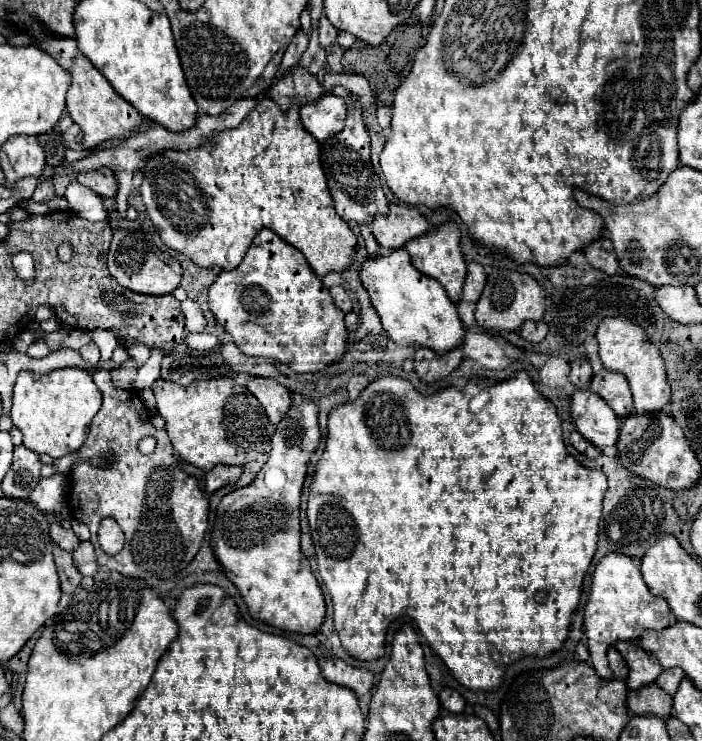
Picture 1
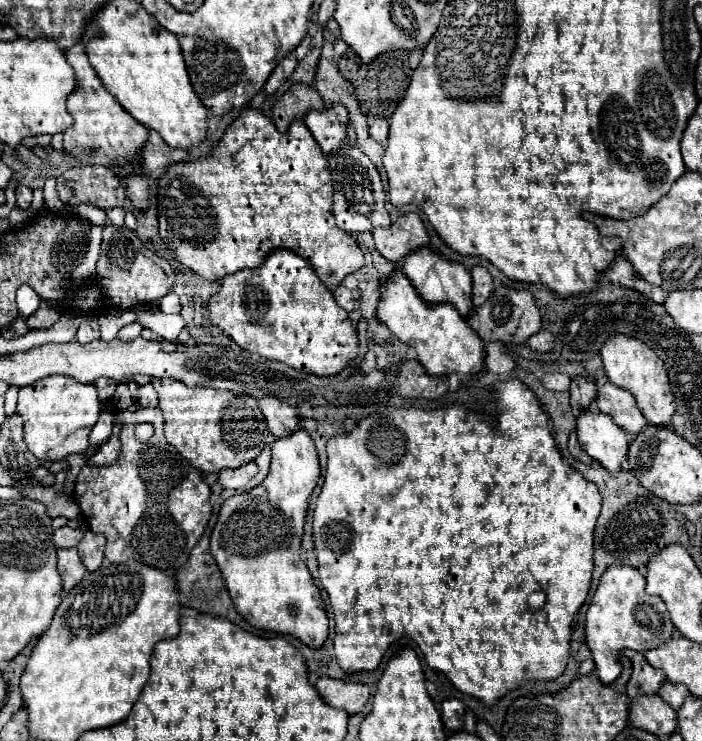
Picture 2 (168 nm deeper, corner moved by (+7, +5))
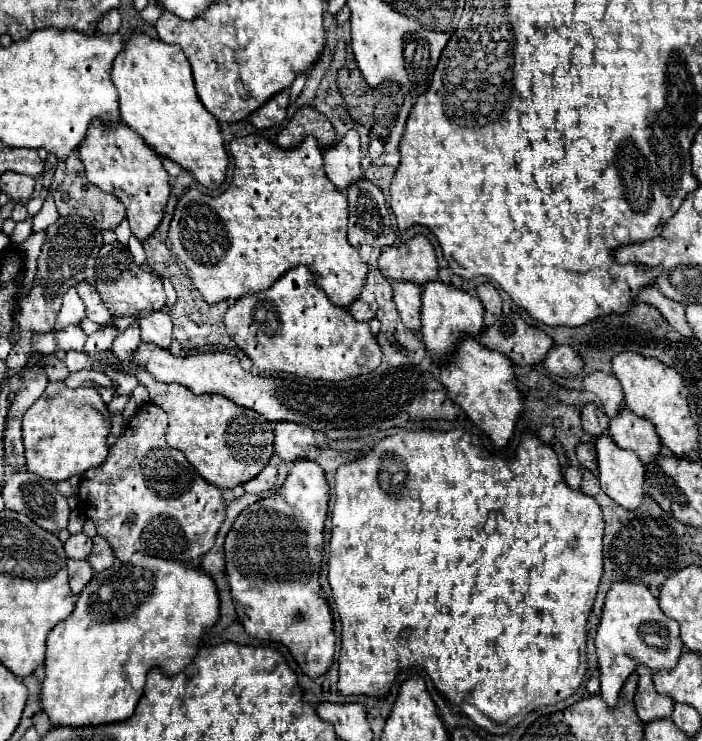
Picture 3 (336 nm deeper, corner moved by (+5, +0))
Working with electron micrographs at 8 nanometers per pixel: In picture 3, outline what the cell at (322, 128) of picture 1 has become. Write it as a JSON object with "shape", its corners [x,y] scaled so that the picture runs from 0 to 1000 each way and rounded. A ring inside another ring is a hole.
{"shape":[[[497,174],[486,190],[477,190],[469,198],[460,198],[463,233],[480,255],[491,255],[514,239],[514,201],[511,179]]]}

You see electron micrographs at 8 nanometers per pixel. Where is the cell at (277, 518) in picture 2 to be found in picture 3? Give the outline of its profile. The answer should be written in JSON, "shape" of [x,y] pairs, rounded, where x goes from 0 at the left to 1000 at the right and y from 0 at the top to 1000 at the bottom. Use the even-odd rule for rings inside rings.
{"shape":[[[426,617],[415,625],[415,638],[395,660],[395,665],[355,682],[335,700],[329,717],[321,725],[321,776],[340,838],[358,860],[403,868],[440,914],[463,908],[472,900],[477,881],[474,833],[469,814],[460,808],[460,798],[454,792],[466,679],[469,657],[460,633],[449,622]]]}

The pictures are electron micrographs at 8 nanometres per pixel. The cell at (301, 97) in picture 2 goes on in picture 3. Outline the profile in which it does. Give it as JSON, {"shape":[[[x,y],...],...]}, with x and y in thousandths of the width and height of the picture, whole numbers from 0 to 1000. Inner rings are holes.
{"shape":[[[426,144],[420,155],[415,158],[412,169],[397,179],[395,196],[403,201],[423,198],[437,182],[446,182],[449,188],[457,188],[457,196],[477,193],[477,174],[472,163],[454,152],[449,144]]]}

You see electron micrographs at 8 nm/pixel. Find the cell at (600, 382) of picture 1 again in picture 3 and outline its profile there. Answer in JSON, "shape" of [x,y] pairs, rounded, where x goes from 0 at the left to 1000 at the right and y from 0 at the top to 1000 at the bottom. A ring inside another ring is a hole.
{"shape":[[[885,549],[882,557],[868,565],[865,582],[882,603],[905,609],[916,625],[925,625],[942,606],[933,576],[925,574],[919,563],[899,557],[893,549]]]}

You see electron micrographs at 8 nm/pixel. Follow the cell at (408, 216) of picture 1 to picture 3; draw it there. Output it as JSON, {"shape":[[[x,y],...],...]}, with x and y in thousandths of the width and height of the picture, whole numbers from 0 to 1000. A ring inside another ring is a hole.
{"shape":[[[591,317],[571,331],[548,333],[540,344],[540,366],[551,377],[580,377],[603,385],[623,377],[623,363],[620,336],[605,317]]]}

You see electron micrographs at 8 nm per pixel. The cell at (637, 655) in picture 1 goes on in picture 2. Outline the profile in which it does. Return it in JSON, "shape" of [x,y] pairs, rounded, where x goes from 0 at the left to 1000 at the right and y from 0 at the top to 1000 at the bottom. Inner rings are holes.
{"shape":[[[890,877],[887,880],[899,893],[902,893],[902,910],[893,920],[893,937],[896,942],[902,939],[933,939],[942,928],[942,923],[947,920],[944,907],[939,907],[936,901],[925,899],[925,893],[919,891],[916,883],[905,880],[905,877]]]}

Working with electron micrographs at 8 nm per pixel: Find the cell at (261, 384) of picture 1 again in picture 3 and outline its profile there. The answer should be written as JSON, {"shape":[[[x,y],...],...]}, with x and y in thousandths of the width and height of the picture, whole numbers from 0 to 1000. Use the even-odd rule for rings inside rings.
{"shape":[[[415,568],[392,571],[392,611],[403,622],[417,622],[423,617],[449,619],[452,609],[454,609],[454,592],[443,576]]]}

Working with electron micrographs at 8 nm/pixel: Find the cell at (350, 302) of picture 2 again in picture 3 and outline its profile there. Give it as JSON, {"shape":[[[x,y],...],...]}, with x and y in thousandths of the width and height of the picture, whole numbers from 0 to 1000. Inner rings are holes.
{"shape":[[[506,404],[506,406],[494,414],[494,420],[503,425],[503,430],[506,430],[506,433],[526,433],[526,430],[531,430],[531,428],[534,428],[531,414],[528,414],[528,412],[523,412],[523,409],[520,409],[520,406],[514,406],[514,404]]]}

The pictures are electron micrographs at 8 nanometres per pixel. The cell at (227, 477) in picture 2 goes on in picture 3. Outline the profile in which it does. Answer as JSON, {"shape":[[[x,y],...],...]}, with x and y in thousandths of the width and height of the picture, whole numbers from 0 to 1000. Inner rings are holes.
{"shape":[[[380,628],[366,644],[346,652],[346,660],[352,665],[372,665],[372,663],[383,663],[392,655],[392,649],[395,649],[395,633],[389,628]]]}

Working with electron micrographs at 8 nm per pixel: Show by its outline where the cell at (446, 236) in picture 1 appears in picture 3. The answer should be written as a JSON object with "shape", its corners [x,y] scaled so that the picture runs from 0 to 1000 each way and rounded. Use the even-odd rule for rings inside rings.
{"shape":[[[628,377],[600,385],[600,449],[611,482],[625,493],[642,474],[657,452],[679,452],[688,444],[688,412],[660,390],[631,385]]]}

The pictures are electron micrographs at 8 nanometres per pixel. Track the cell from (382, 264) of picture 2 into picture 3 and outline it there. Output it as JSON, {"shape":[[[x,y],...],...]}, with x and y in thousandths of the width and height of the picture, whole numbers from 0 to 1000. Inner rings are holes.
{"shape":[[[560,379],[560,406],[566,412],[571,433],[588,444],[597,447],[597,414],[600,414],[600,390],[588,385],[585,379]]]}

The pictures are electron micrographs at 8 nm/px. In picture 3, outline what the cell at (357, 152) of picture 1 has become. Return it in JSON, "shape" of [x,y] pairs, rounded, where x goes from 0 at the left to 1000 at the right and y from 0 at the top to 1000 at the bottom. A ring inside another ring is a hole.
{"shape":[[[520,239],[500,247],[494,252],[494,271],[497,271],[494,320],[500,331],[554,333],[566,325],[557,306],[546,258],[534,247],[528,247]]]}

